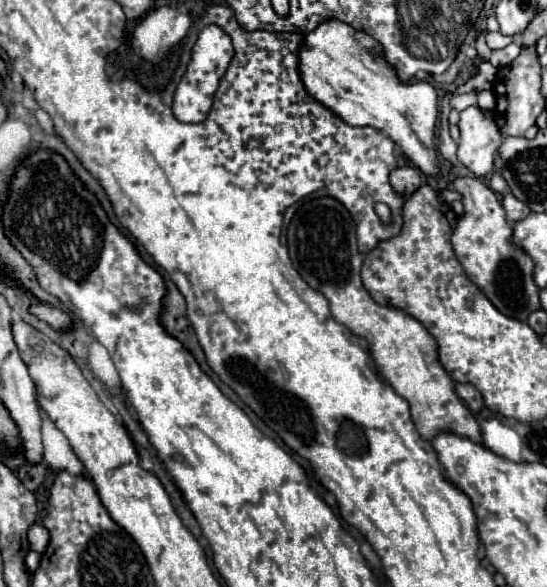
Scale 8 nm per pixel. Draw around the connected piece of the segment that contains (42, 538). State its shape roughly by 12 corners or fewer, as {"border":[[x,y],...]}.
{"border":[[32,524],[28,530],[30,548],[44,552],[50,532],[42,524]]}

